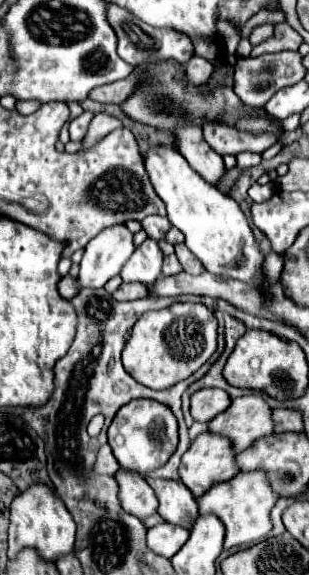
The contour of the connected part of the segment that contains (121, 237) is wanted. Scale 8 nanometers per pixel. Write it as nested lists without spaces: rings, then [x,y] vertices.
[[[125,226],[105,228],[85,248],[77,282],[81,288],[103,288],[133,254],[133,234]]]

